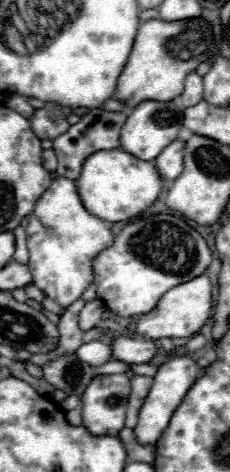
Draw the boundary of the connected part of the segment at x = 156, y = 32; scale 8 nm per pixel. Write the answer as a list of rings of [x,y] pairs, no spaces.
[[[204,18],[162,22],[142,22],[134,40],[130,58],[118,78],[116,98],[126,106],[134,108],[144,100],[170,102],[184,90],[184,78],[196,70],[196,66],[214,56],[214,36]]]

